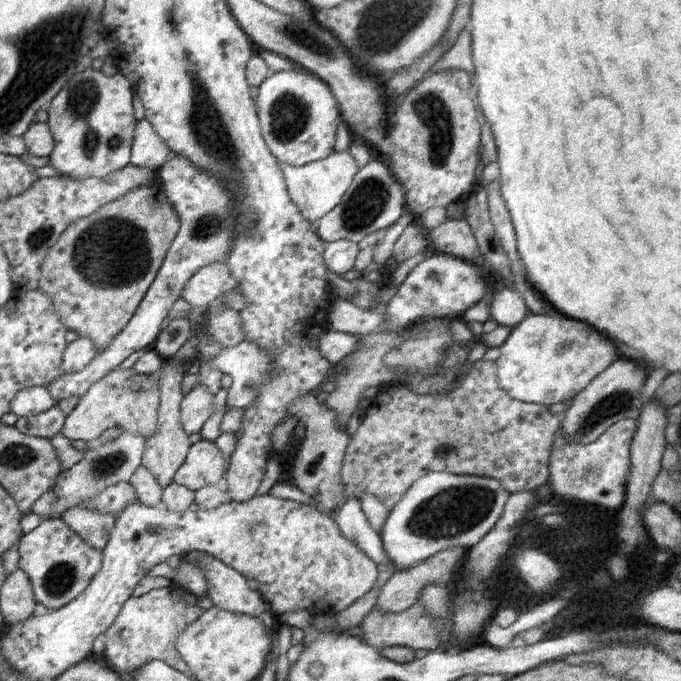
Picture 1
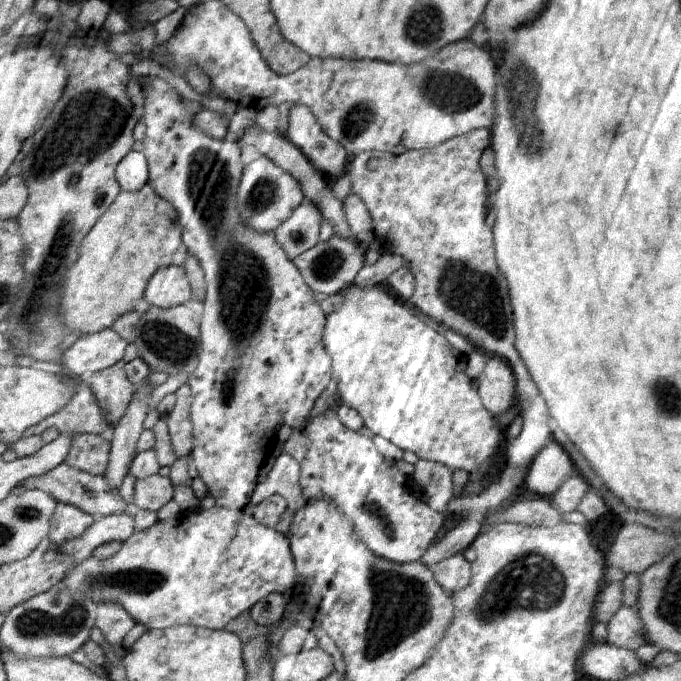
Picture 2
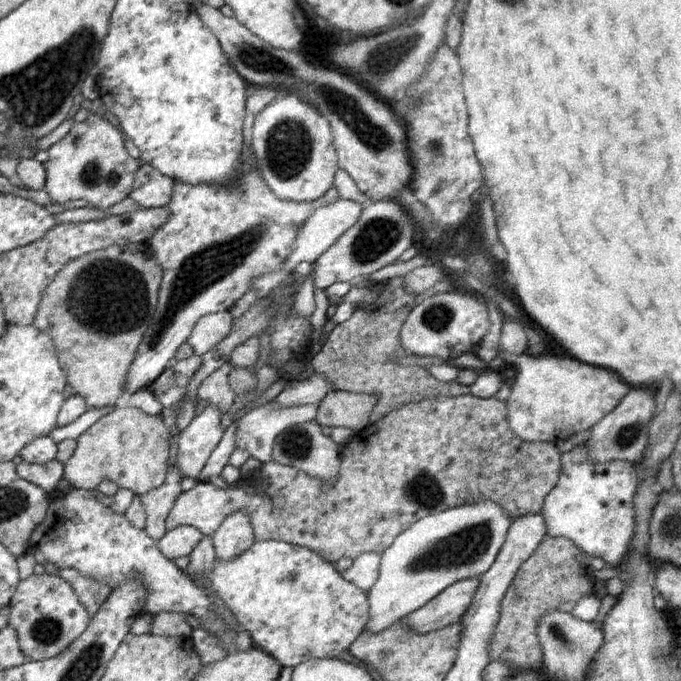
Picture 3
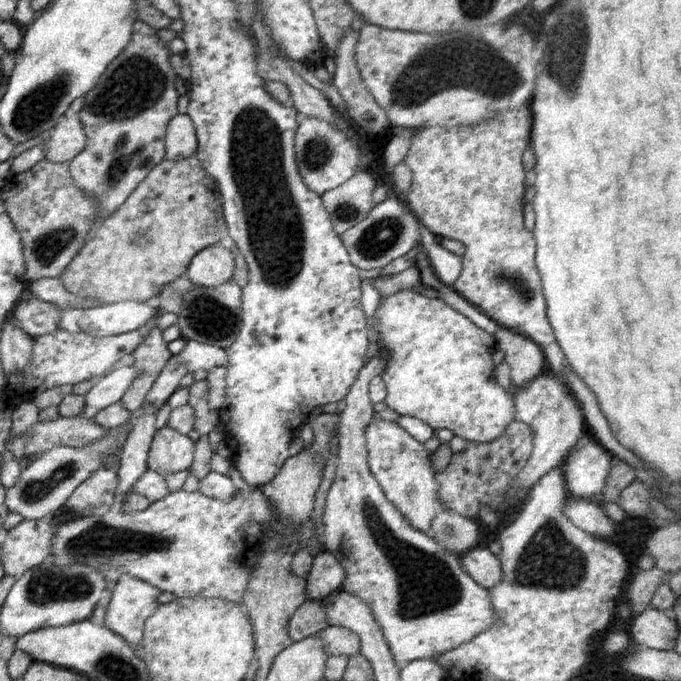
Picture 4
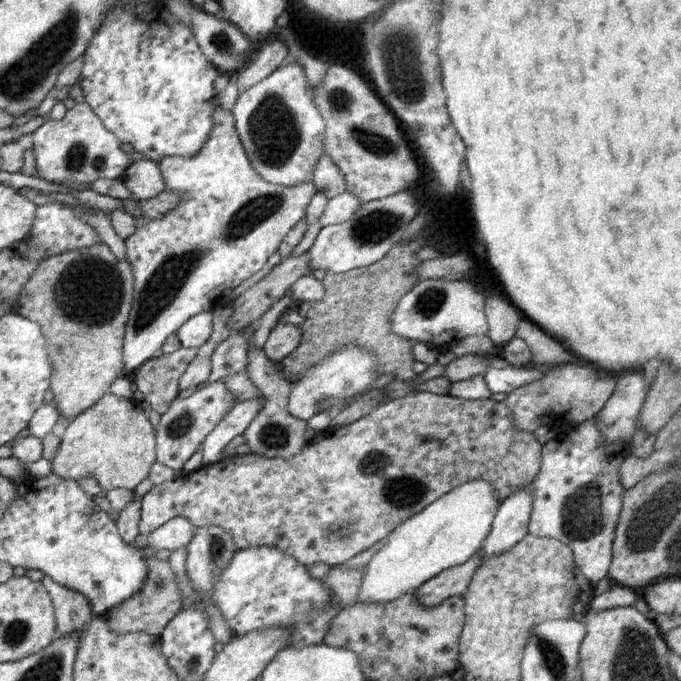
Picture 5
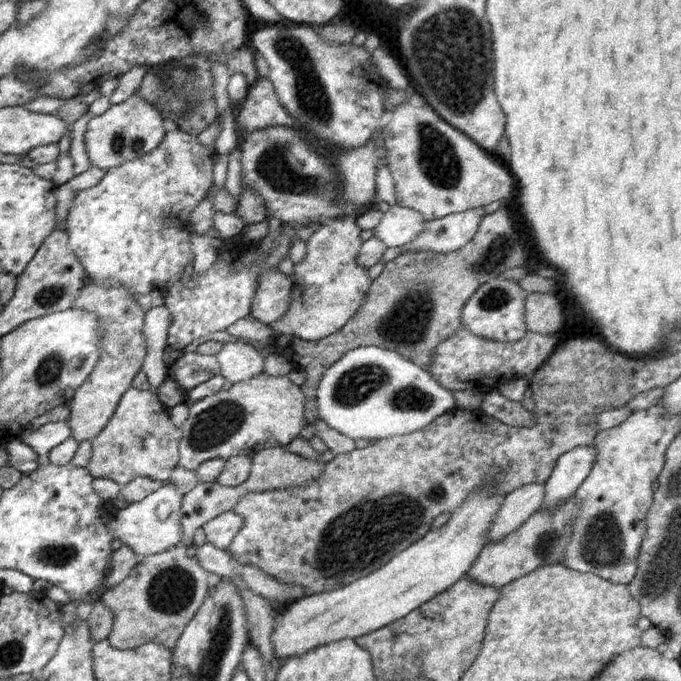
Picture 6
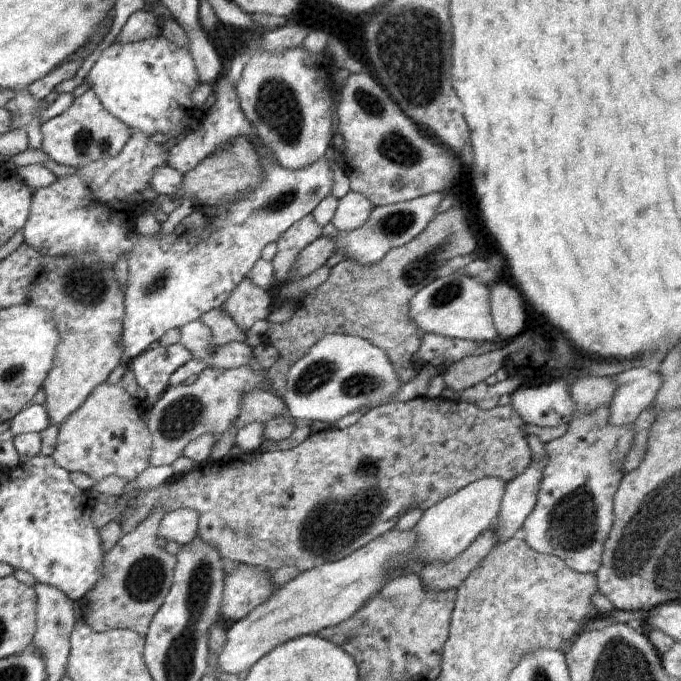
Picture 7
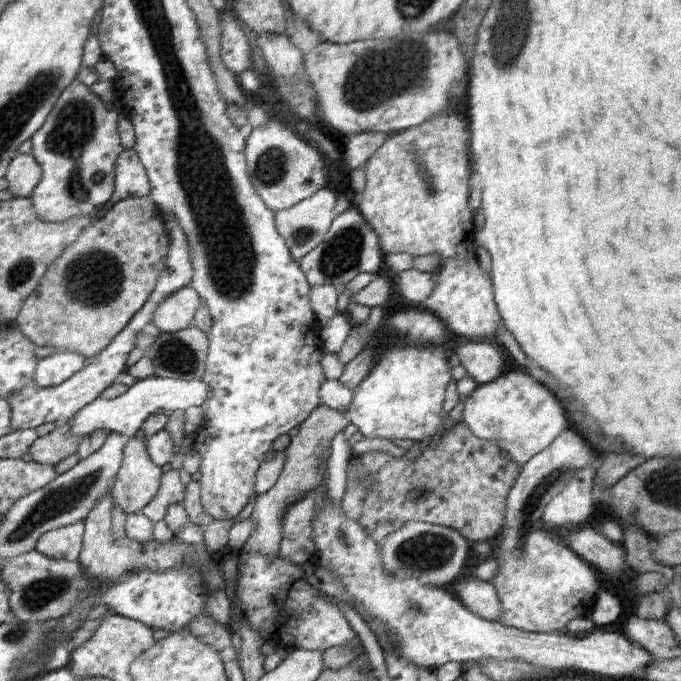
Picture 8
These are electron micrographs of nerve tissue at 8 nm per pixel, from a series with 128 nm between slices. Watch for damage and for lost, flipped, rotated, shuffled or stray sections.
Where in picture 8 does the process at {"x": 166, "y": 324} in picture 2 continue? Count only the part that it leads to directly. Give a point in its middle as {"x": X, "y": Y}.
{"x": 183, "y": 355}

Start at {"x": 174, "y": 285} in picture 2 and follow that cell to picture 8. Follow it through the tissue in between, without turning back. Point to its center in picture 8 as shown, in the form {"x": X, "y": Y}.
{"x": 177, "y": 311}

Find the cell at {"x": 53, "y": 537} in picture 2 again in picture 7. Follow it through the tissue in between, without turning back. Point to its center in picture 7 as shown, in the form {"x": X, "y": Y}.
{"x": 56, "y": 617}

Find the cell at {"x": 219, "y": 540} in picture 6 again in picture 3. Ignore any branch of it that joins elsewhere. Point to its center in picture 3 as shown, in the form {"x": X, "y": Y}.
{"x": 180, "y": 543}

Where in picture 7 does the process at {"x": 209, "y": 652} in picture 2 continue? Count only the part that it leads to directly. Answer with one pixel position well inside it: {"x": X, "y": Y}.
{"x": 333, "y": 593}

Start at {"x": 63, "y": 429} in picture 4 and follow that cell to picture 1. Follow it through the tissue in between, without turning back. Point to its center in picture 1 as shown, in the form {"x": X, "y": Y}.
{"x": 28, "y": 467}

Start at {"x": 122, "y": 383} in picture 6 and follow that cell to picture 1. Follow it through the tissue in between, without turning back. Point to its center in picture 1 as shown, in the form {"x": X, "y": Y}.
{"x": 101, "y": 267}

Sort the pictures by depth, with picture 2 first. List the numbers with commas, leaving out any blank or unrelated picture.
2, 4, 8, 1, 3, 5, 7, 6

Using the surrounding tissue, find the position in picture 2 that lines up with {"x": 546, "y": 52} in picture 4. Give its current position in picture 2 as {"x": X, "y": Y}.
{"x": 490, "y": 64}

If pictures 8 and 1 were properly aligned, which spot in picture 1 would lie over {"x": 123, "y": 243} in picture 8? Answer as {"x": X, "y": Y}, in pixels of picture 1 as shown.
{"x": 142, "y": 213}

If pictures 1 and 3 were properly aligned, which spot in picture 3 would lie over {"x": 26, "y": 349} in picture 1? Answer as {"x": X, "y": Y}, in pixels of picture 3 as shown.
{"x": 24, "y": 392}

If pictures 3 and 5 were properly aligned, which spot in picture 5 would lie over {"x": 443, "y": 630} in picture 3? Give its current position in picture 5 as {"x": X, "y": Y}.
{"x": 422, "y": 627}

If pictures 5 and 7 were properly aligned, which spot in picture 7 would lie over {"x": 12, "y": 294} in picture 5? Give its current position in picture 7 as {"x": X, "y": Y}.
{"x": 12, "y": 283}

